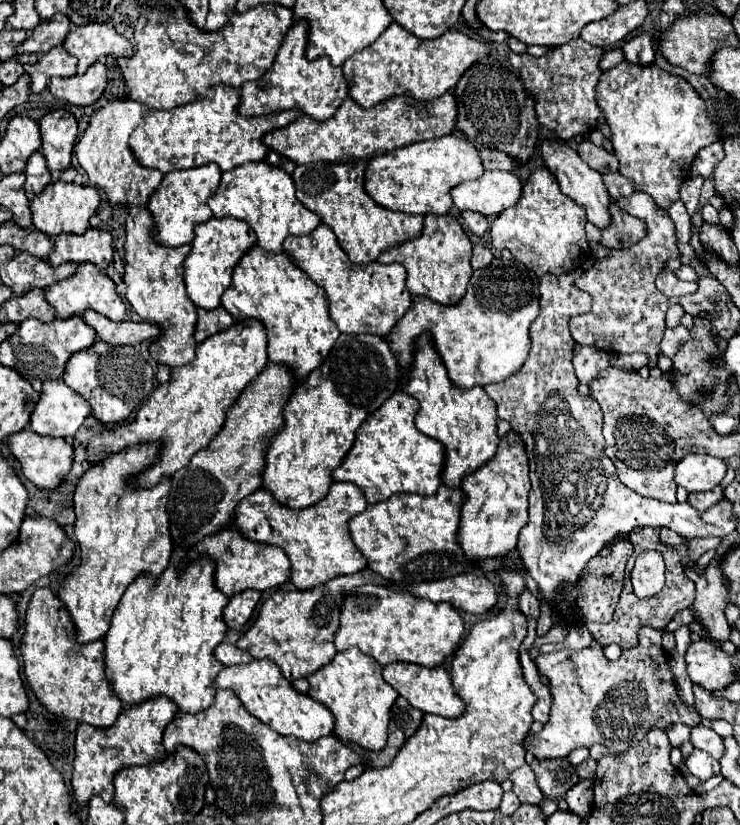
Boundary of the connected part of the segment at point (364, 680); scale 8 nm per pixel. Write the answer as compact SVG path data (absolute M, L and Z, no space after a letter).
M355 648L337 652L331 664L311 674L307 682L309 682L307 696L327 706L335 716L333 734L341 742L355 742L357 746L369 752L383 750L387 742L389 710L399 694L395 694L395 688L383 680L381 666L371 656L361 654L361 650Z

